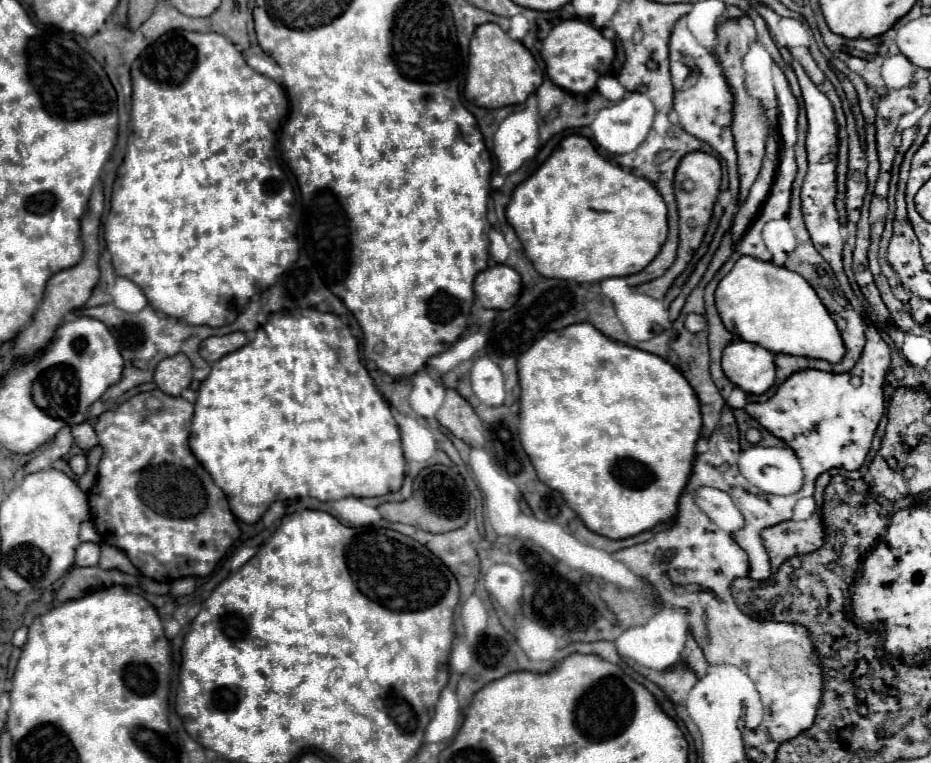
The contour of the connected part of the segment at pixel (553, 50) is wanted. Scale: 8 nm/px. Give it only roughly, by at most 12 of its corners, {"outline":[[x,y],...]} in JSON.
{"outline":[[582,19],[542,41],[548,77],[570,93],[608,75],[614,45]]}

